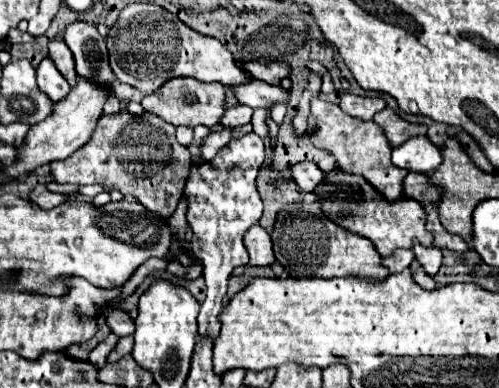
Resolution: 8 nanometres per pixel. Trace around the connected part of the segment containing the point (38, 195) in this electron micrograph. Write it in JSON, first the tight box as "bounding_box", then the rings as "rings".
{"bounding_box":[31,184,67,208],"rings":[[[39,184],[35,186],[35,190],[31,192],[31,200],[35,204],[39,204],[41,208],[53,208],[53,206],[59,206],[67,200],[67,194],[57,194],[57,192],[51,192],[47,190],[47,186]]]}

